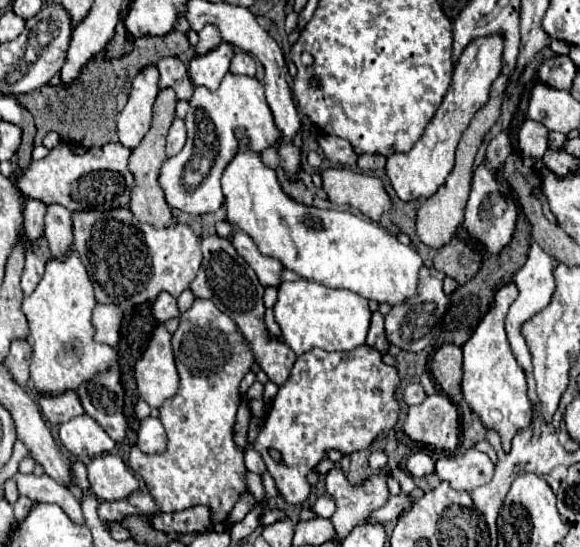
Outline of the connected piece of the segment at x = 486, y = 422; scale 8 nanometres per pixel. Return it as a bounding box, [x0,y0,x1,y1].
[460,283,532,451]

